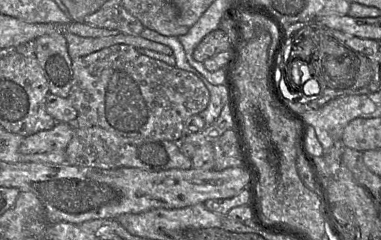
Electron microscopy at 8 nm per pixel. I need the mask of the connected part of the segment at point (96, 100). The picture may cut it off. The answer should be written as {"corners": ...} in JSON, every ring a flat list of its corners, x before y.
{"corners":[[116,44,97,52,91,53,83,57,72,59,72,85,67,96,72,106,77,110,78,114,86,117,91,126,104,128,116,135,129,138,139,138,144,140,167,140,177,142,181,140,185,134,187,121,194,115,199,115,207,108,210,100,210,94,203,81,193,73,165,64,164,62,154,60,145,55,141,55,138,50,132,46,124,44]]}

